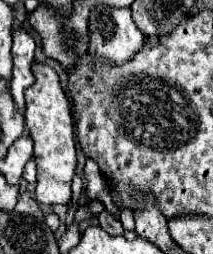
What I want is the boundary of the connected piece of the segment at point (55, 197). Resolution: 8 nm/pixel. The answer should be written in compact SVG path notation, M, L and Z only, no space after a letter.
M46 64L32 66L36 82L26 92L26 128L34 140L34 158L38 166L36 200L40 204L64 204L72 200L72 176L76 172L76 140L72 126L72 104L60 88L58 74Z

